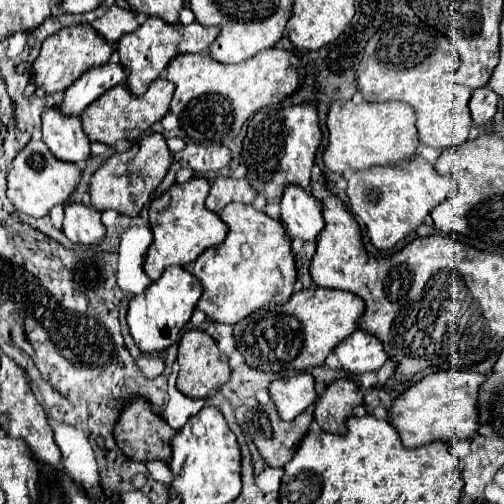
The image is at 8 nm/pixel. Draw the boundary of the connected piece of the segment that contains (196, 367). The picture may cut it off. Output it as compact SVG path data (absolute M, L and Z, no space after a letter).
M188 330L178 346L178 380L176 380L176 388L190 396L190 398L206 398L212 392L216 392L218 388L222 388L228 382L230 376L230 366L228 366L228 358L224 354L220 354L216 342L202 330Z

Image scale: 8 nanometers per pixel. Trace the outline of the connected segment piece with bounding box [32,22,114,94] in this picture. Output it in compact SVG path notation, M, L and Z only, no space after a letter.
M74 24L44 40L40 56L32 66L32 74L36 76L36 84L40 90L44 88L46 94L54 94L56 90L66 90L74 80L78 80L84 74L84 70L108 62L112 52L114 44L104 40L90 24Z

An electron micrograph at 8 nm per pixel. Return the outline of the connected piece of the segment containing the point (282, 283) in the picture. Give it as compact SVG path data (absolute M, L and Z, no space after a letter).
M228 204L220 218L228 224L226 240L204 250L194 262L194 276L204 286L196 308L214 322L236 324L266 304L288 302L296 282L296 260L284 224L250 204Z

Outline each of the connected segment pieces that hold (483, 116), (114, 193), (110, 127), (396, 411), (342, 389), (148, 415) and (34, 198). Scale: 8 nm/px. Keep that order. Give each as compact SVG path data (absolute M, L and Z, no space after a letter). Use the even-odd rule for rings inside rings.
M490 86L476 88L476 90L472 92L470 104L468 104L474 124L484 124L484 122L488 122L488 120L496 114L496 104L498 104L498 96L492 92Z
M150 134L144 136L140 142L136 142L126 152L112 154L94 174L90 180L90 200L96 210L116 210L120 214L126 214L130 218L136 218L140 210L144 208L150 194L160 186L162 178L172 166L172 152L166 146L166 140L162 134Z
M166 78L154 80L152 86L148 88L148 92L142 96L134 96L130 92L130 88L126 86L126 82L120 82L118 86L104 92L104 96L100 96L96 102L92 102L82 112L80 120L82 120L84 132L92 142L102 142L108 146L114 146L118 140L124 140L124 138L136 140L136 138L140 138L140 132L146 132L154 122L158 122L166 116L172 94L174 94L174 84L168 82Z
M442 370L424 376L410 386L390 408L390 422L400 432L402 444L408 448L424 446L436 440L458 442L470 440L478 432L478 388L486 378L472 370Z
M340 378L332 382L326 392L316 400L316 422L324 432L344 434L346 420L352 416L354 408L362 404L362 400L364 394L360 398L360 388L352 380Z
M136 398L132 404L128 404L116 424L116 444L124 450L124 454L130 460L136 462L148 462L148 460L162 460L168 462L172 458L172 448L170 448L170 440L176 434L174 428L168 426L168 422L160 416L154 414L154 410L150 408L150 404L142 398Z
M30 140L12 160L12 166L8 170L8 192L6 194L16 206L16 210L28 216L40 218L40 216L46 216L52 206L66 204L68 196L76 190L80 176L82 176L82 170L78 164L58 160L42 140Z

